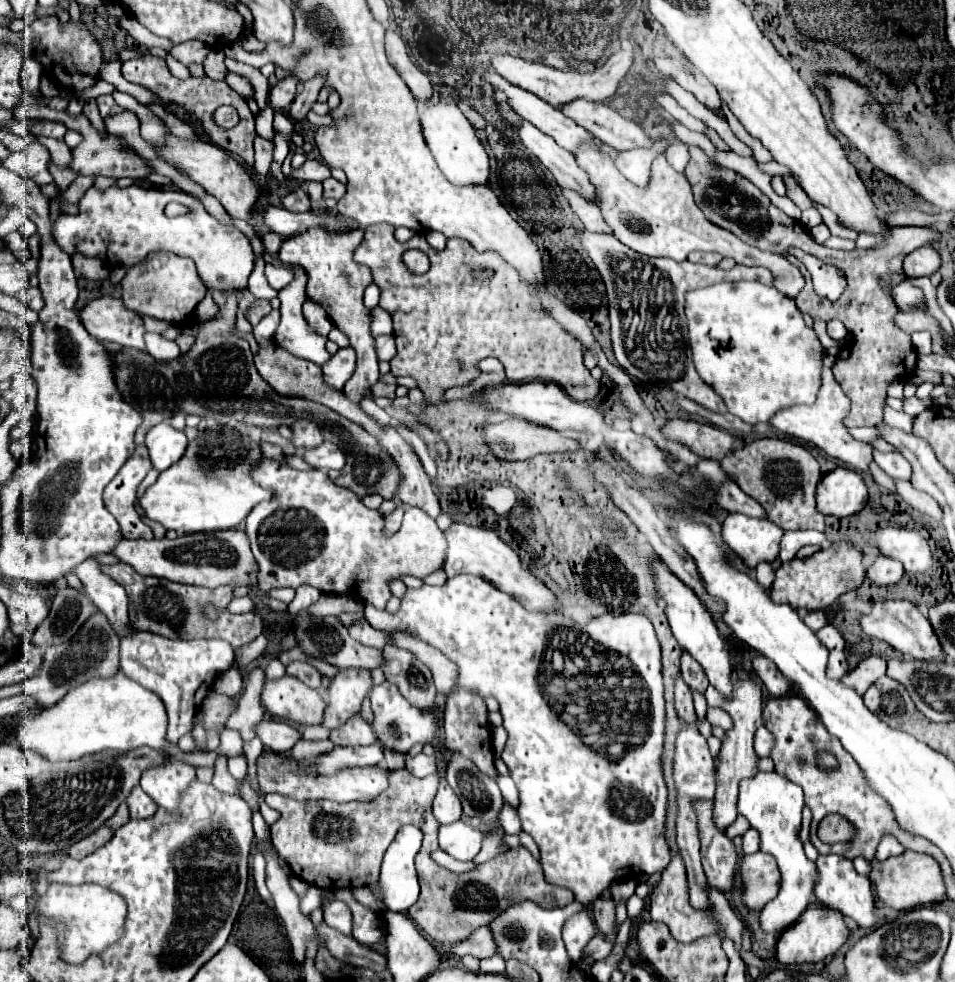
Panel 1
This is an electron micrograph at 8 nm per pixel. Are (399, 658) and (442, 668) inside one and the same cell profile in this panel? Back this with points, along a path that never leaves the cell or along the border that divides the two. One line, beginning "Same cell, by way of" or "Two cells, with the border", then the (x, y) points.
Two cells, with the border (389, 641), (400, 648), (410, 650), (419, 659), (423, 659), (430, 667), (430, 670), (432, 670), (439, 696)

